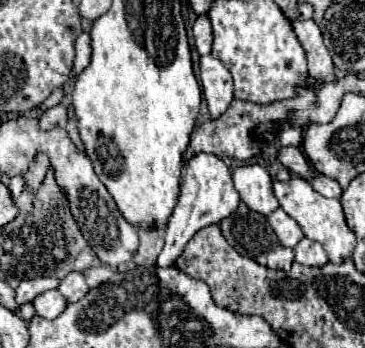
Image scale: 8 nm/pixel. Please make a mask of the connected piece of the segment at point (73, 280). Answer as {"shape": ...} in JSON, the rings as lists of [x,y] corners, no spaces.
{"shape":[[[68,273],[60,281],[58,291],[64,295],[64,299],[68,303],[76,303],[76,301],[80,301],[88,293],[88,285],[86,285],[86,279],[84,279],[82,273]]]}

